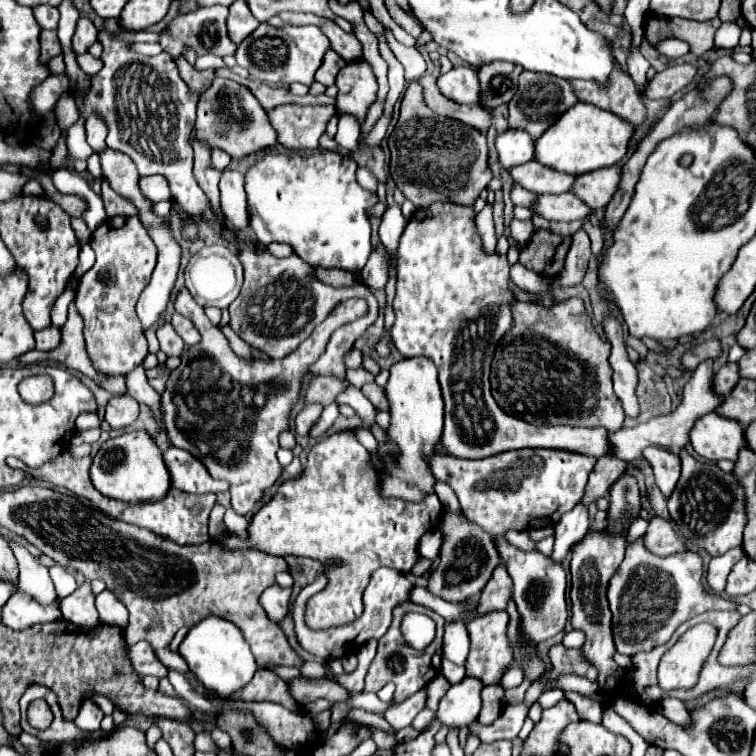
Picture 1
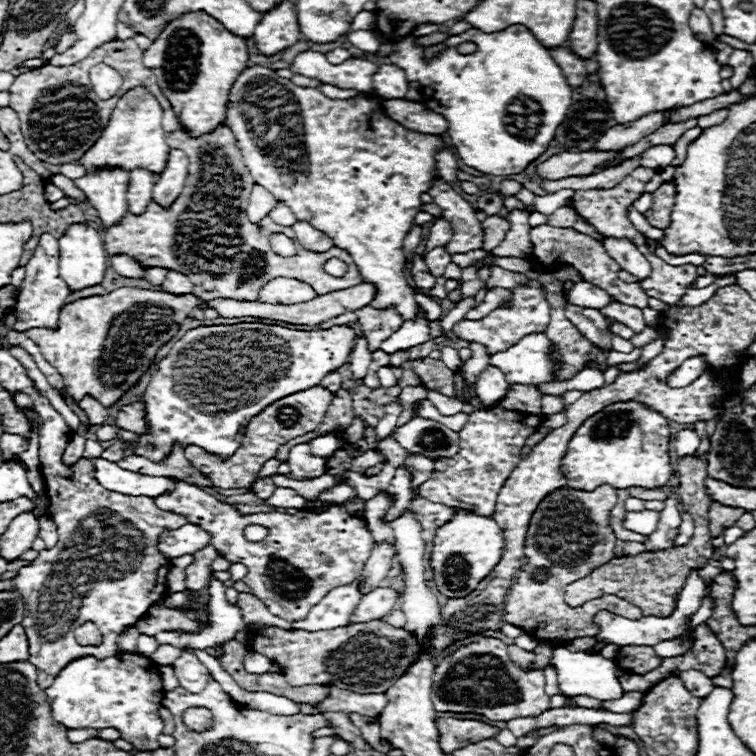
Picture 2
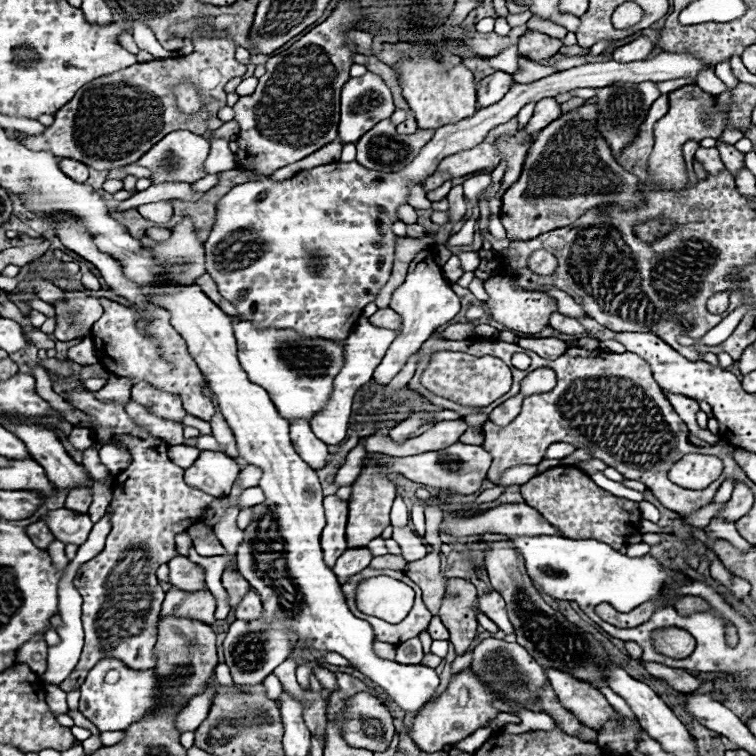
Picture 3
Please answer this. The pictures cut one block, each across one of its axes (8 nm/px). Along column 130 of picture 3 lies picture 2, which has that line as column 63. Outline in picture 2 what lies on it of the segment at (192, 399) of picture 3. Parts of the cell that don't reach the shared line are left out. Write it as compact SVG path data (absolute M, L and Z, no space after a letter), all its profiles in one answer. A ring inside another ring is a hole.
M118 288L104 296L90 296L70 302L62 308L58 330L36 328L28 332L28 336L40 346L42 356L58 370L62 376L66 390L72 398L82 400L84 396L96 398L104 408L116 404L124 392L138 384L138 380L146 374L150 364L156 358L160 346L170 342L176 336L184 318L200 304L200 298L194 294L174 296L162 290L142 290L142 288Z

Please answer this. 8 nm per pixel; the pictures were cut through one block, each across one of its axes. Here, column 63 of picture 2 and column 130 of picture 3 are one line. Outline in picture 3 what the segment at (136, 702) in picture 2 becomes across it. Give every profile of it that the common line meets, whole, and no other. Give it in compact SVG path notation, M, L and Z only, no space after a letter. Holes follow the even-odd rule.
M102 658L90 672L86 682L80 686L80 712L100 730L100 732L116 732L124 730L130 724L138 722L152 708L158 706L156 702L156 688L158 678L154 670L130 670L116 658Z

